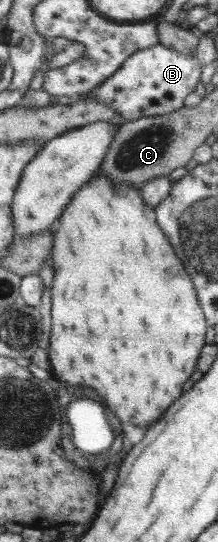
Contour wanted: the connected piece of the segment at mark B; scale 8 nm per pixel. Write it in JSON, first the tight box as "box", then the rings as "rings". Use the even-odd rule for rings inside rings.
{"box":[77,43,201,123],"rings":[[[158,43],[131,54],[99,87],[79,94],[77,98],[96,98],[98,102],[110,106],[124,123],[133,122],[140,118],[171,114],[182,108],[188,94],[196,90],[201,72],[196,49],[192,56],[184,56]]]}

